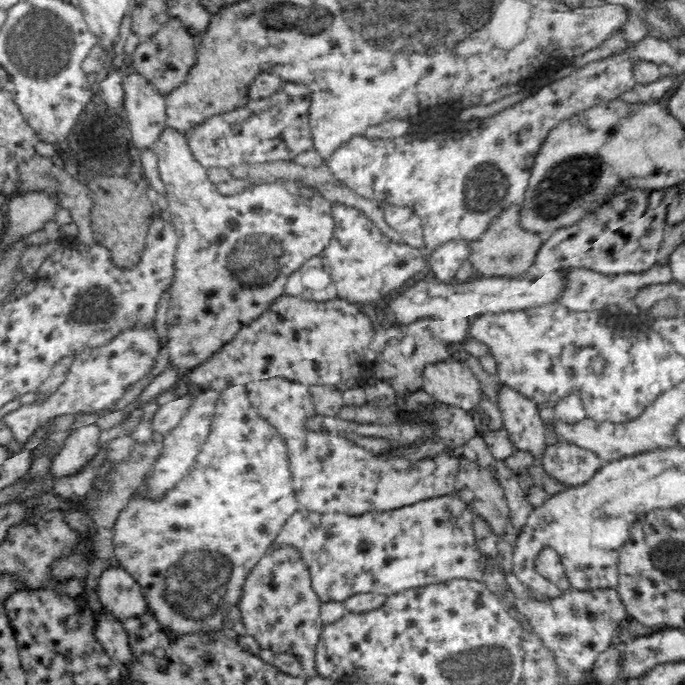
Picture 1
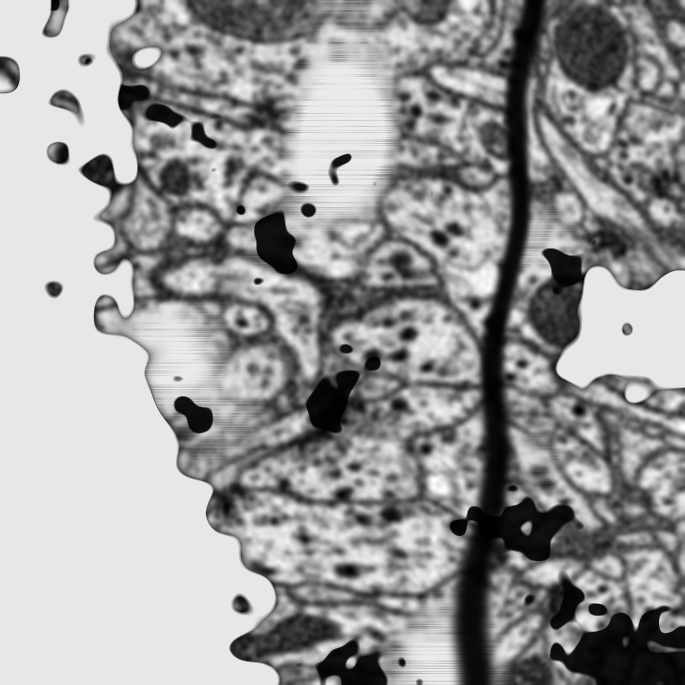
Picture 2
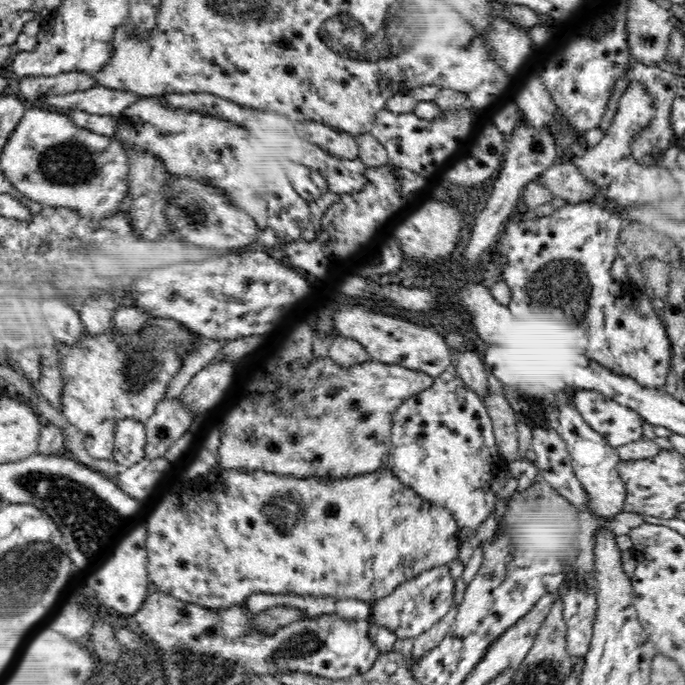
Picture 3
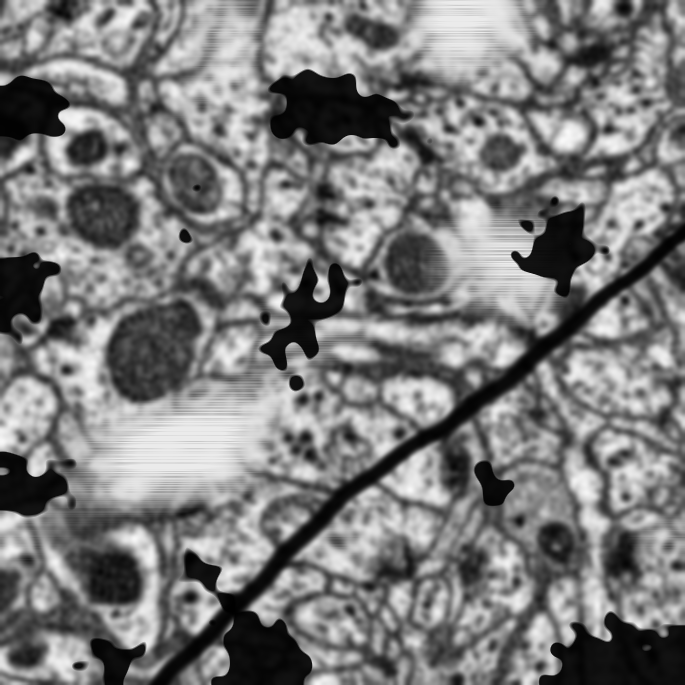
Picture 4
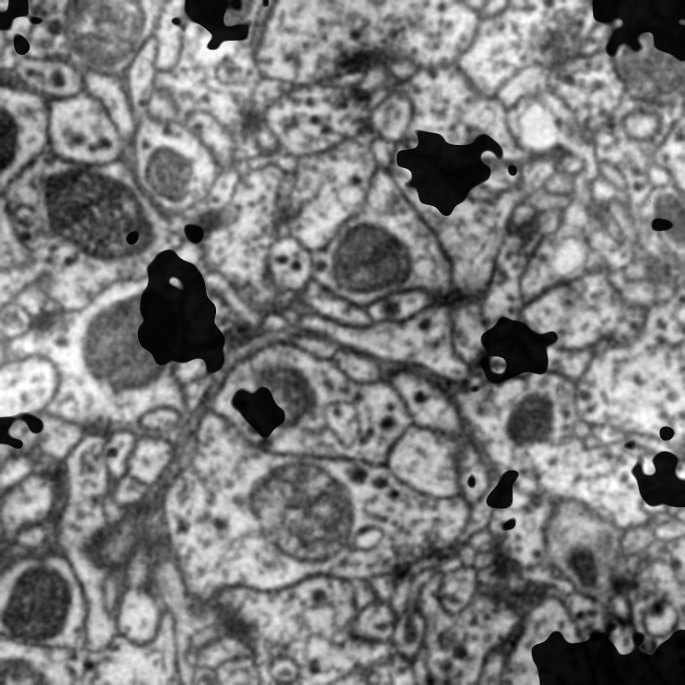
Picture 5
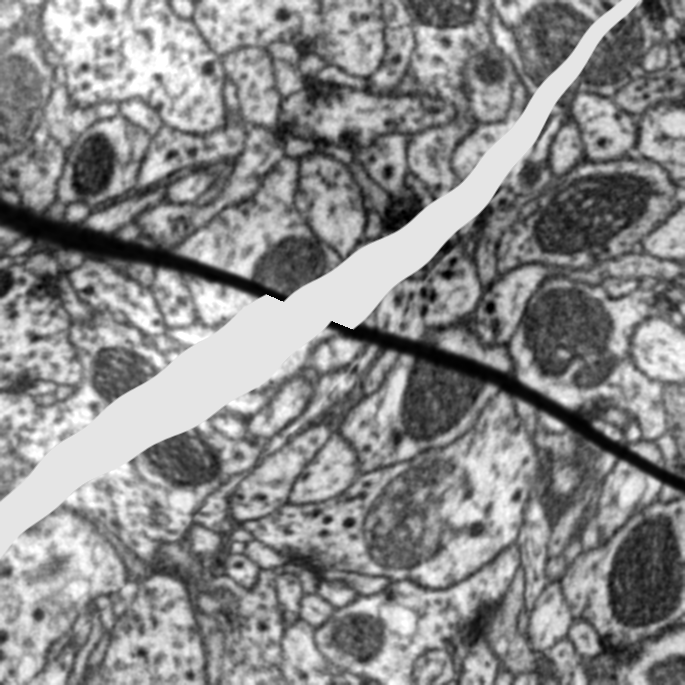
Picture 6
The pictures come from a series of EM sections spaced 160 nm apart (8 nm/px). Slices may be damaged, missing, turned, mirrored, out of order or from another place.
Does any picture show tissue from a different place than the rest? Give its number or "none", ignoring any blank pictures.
none

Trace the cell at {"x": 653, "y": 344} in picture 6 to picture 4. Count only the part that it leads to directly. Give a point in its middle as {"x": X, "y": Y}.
{"x": 25, "y": 412}

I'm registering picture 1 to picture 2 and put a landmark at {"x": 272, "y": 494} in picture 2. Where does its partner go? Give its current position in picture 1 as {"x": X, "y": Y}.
{"x": 420, "y": 496}

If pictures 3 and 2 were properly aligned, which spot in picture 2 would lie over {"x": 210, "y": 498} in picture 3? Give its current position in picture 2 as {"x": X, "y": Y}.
{"x": 231, "y": 499}

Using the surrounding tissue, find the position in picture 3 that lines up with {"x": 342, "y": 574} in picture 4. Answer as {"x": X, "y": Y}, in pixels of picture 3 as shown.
{"x": 353, "y": 588}

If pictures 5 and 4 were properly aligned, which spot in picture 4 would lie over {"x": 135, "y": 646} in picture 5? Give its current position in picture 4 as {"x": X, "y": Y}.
{"x": 137, "y": 671}

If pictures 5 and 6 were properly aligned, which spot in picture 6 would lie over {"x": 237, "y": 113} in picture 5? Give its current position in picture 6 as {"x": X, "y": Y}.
{"x": 418, "y": 115}

